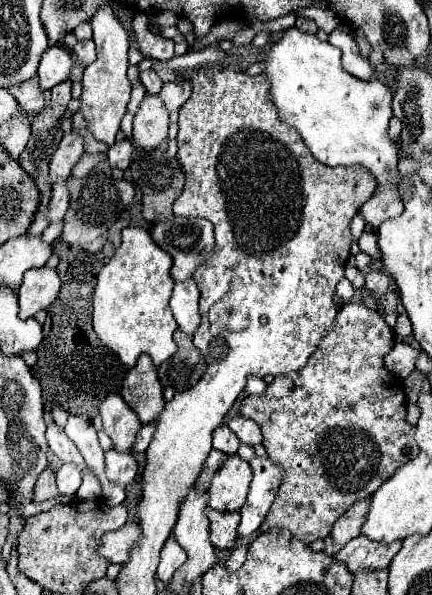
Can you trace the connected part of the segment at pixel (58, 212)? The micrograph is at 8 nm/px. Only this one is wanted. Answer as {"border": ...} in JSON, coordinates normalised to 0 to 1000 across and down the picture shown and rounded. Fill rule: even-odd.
{"border":[[[139,303],[134,309],[120,313],[120,319],[125,319],[125,329],[111,343],[111,363],[116,363],[116,373],[139,373],[139,370],[148,370],[148,360],[153,360],[157,343],[162,343],[153,306]]]}

